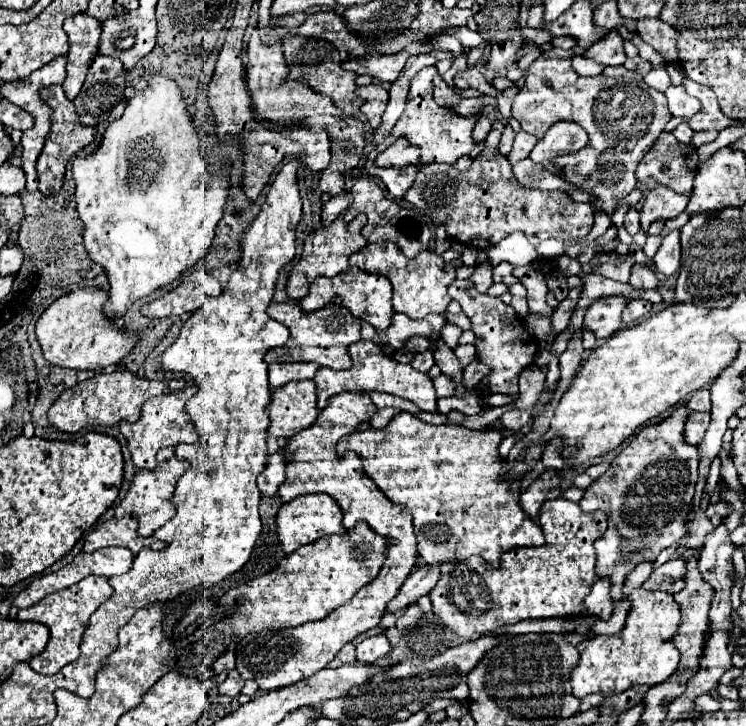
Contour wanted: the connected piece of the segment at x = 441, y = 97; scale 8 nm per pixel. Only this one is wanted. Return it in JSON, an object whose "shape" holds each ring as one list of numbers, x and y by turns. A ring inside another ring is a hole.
{"shape":[[435,77,433,95,435,95,435,101,441,103,443,107,455,107,457,103,463,101,463,97,453,87,449,87,441,77]]}

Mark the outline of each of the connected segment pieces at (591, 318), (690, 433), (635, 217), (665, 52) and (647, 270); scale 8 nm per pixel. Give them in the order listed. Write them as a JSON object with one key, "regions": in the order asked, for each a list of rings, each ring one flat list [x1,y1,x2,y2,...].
{"regions":[[[609,297,595,301,585,313,585,327,595,333,595,337,605,339,621,329,621,311,627,305,625,297]],[[691,413,685,427,685,441,697,445,703,439,707,427,709,427,709,413]],[[629,207,629,211,625,213,625,229,629,231,629,235,635,235,639,231,639,211,635,207]],[[639,19,637,21,637,33,645,43,649,43,663,59,667,61,679,61,677,51,677,29,673,29,669,23,661,19]],[[633,263,629,283,631,283,635,289,657,289,657,275,653,273,653,269,651,269,649,265]]]}

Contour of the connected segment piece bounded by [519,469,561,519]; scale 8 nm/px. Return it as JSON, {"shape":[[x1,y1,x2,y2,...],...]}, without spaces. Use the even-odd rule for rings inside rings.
{"shape":[[547,469,527,487,527,491,521,493,519,501,525,513,529,513,531,519,537,519,541,505,549,499,557,499,559,495,561,495,561,473,555,469]]}

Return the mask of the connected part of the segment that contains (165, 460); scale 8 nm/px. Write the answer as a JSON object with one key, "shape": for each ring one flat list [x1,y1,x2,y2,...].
{"shape":[[165,447,165,449,161,449,157,453,157,467,155,469,151,469,151,471,137,471,137,475,135,475,135,479,131,483,129,493,119,503,129,515,137,517,137,521,139,521,137,533,149,537,149,535,153,535,155,529,165,525,175,515,175,509,171,505,171,495,175,491,175,483,177,483,179,475,183,471,187,471,187,467,189,467,187,461,181,461,181,459,175,457,173,447]]}

